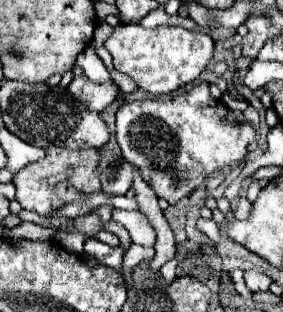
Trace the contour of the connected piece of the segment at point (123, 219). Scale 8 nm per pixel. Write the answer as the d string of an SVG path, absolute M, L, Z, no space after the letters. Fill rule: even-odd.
M114 208L112 218L130 232L134 244L154 246L154 242L156 242L156 230L154 230L154 226L150 224L150 220L142 212L136 212L136 210L116 210Z

